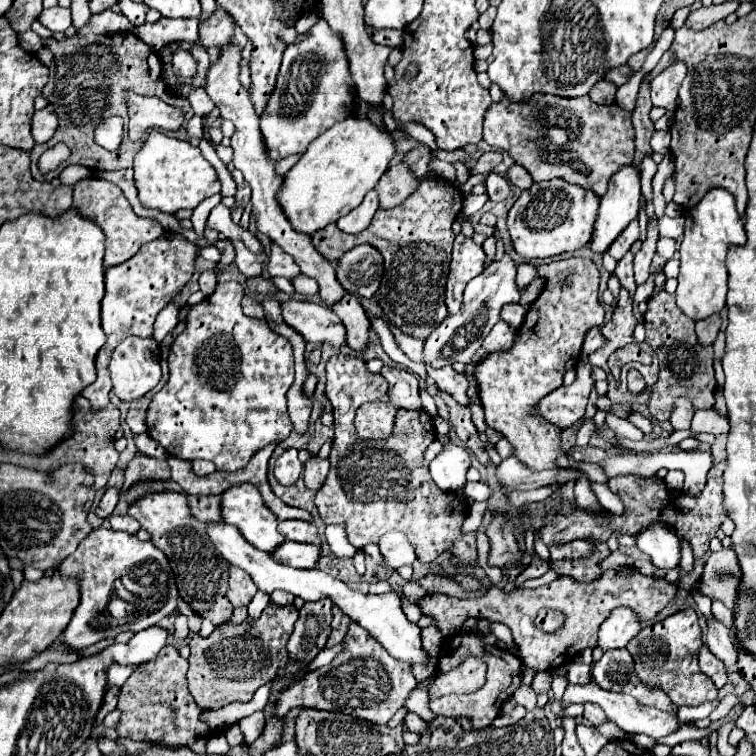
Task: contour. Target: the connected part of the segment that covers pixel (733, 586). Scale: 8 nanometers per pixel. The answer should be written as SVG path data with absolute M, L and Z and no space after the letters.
M725 547L717 553L709 553L707 563L703 567L703 575L695 583L695 591L707 595L709 599L717 599L731 611L735 611L739 583L741 569L737 565L737 555L733 553L733 547Z

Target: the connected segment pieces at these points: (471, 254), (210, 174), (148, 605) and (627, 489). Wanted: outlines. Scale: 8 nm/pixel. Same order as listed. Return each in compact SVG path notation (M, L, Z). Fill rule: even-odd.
M457 235L453 243L453 259L449 265L449 277L447 277L447 309L451 315L455 315L461 307L463 289L465 285L477 277L485 267L485 253L479 245L473 243L473 239L465 235Z
M159 131L149 133L145 145L135 155L133 169L135 169L135 185L139 191L141 205L151 207L151 209L159 209L165 213L175 213L179 209L195 209L205 197L221 191L221 183L217 179L217 173L215 173L213 165L203 157L199 147L193 147L189 141L179 141L179 139L167 137L165 133L159 133Z
M97 527L93 529L57 569L61 577L79 579L81 601L63 631L65 643L73 649L87 649L103 639L113 639L121 631L141 631L157 625L165 615L177 609L177 585L169 559L151 541L139 541L135 535ZM147 571L147 573L145 573ZM157 617L159 621L127 619Z
M719 461L711 467L707 485L701 495L689 497L689 495L681 495L681 491L671 491L669 501L667 501L667 487L663 483L659 485L651 479L635 479L633 475L611 477L611 491L619 493L619 497L625 503L625 513L623 513L625 519L623 519L623 515L613 517L613 527L619 529L621 533L635 535L653 523L665 523L665 525L673 527L679 537L683 537L691 543L695 559L703 557L705 551L709 549L709 541L715 537L721 523L727 519L727 513L723 507L723 469L725 469L725 461Z

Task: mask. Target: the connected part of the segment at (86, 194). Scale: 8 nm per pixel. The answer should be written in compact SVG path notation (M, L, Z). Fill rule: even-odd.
M81 179L73 185L73 207L79 209L79 213L83 213L85 217L93 219L103 231L105 231L105 237L107 237L107 243L105 243L105 267L113 267L113 265L121 265L123 261L131 259L141 245L153 241L153 239L159 239L165 231L163 227L153 221L153 219L145 219L145 217L139 217L133 213L127 197L123 195L123 191L107 181L107 179Z

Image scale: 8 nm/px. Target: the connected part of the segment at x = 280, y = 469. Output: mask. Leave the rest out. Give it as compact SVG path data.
M287 449L277 459L277 463L275 463L275 477L277 477L277 481L281 485L293 485L299 479L299 475L303 471L303 463L299 461L297 453L299 453L297 449Z

